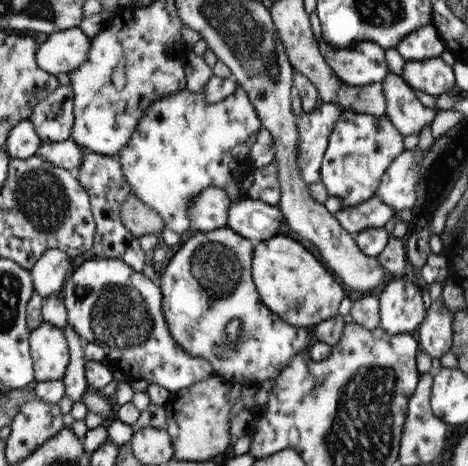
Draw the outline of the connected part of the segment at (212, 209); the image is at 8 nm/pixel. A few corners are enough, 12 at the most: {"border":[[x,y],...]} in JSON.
{"border":[[206,187],[188,207],[192,231],[226,228],[230,200]]}

